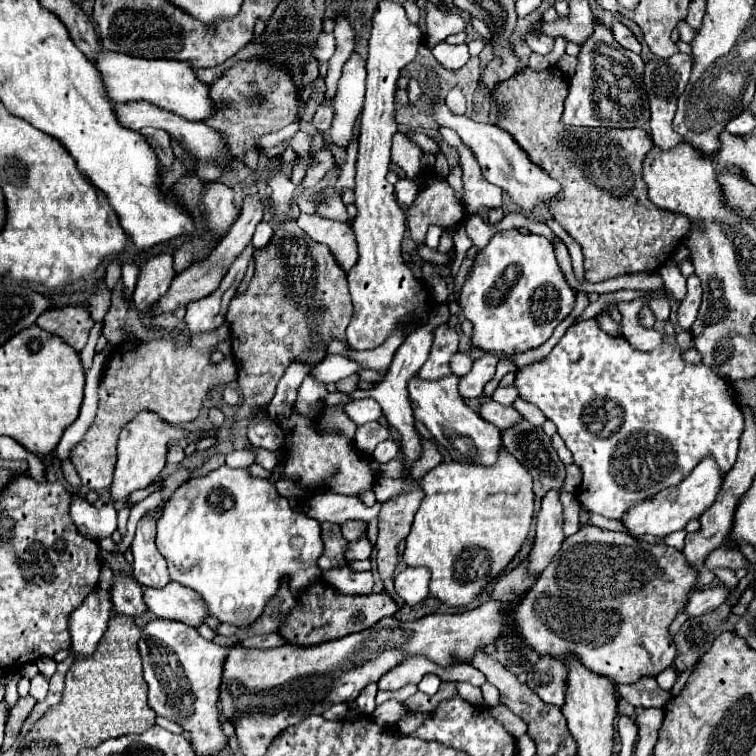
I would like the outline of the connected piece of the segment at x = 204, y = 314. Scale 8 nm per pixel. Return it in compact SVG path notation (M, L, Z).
M250 244L246 248L246 254L242 254L242 258L236 258L234 266L230 266L228 274L224 276L220 286L210 296L200 298L196 302L190 302L186 306L184 324L190 334L204 334L204 332L212 332L214 328L222 326L228 304L230 304L232 296L236 294L240 280L244 278L244 272L246 272L246 266L252 258L252 252L254 252L254 248Z

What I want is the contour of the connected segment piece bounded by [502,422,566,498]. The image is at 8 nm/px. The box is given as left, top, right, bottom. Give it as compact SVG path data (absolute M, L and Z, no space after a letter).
M520 422L518 426L502 432L502 444L532 474L536 498L544 498L548 494L548 490L556 490L558 494L562 494L564 480L566 480L566 466L560 462L550 438L544 434L544 430L540 426L536 428L528 422Z

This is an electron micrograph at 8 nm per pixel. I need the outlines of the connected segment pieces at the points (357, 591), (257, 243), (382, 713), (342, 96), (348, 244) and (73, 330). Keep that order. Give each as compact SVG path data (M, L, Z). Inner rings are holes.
M348 566L324 570L326 582L338 588L338 592L348 596L366 596L372 594L372 572L352 572Z
M260 222L256 226L256 232L254 232L254 238L252 238L252 244L256 250L264 250L268 248L272 242L272 228L268 222Z
M389 699L385 701L382 706L377 706L371 716L380 726L388 728L388 726L396 726L396 722L398 722L402 716L406 716L406 712L410 712L410 708L406 708L404 702Z
M358 52L350 56L342 70L342 78L338 82L338 92L334 98L334 120L332 128L324 132L326 144L336 142L338 146L348 146L354 136L354 122L362 110L364 98L364 78L366 78L366 62Z
M300 214L300 228L312 240L326 244L344 272L354 266L358 252L354 250L354 234L350 230L350 224L326 220L318 214Z
M80 306L50 308L42 312L36 320L36 326L60 336L74 350L82 350L88 340L88 332L94 326L90 314Z

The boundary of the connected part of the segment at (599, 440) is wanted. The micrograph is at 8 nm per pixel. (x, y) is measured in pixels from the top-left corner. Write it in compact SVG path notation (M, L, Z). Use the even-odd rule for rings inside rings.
M594 318L592 320L578 322L578 324L572 324L546 358L538 360L534 364L528 364L528 366L518 368L516 370L514 388L518 390L518 394L520 394L522 400L538 406L542 410L542 414L550 422L556 424L558 434L562 436L562 440L566 442L566 448L574 456L574 464L578 464L582 468L582 484L578 488L578 500L588 510L592 510L592 512L596 512L600 516L606 516L610 520L622 520L622 516L630 510L630 506L640 504L640 502L652 498L654 494L662 492L666 486L672 486L672 484L682 482L682 478L686 478L686 474L690 474L690 470L706 454L712 454L716 460L732 460L732 464L734 464L734 458L736 458L736 452L738 452L740 434L744 430L744 418L742 418L742 412L738 408L738 402L736 402L736 396L734 396L734 388L730 384L726 384L718 374L714 374L708 366L704 366L704 364L684 364L682 362L682 350L678 350L674 346L668 346L668 344L662 344L656 350L650 350L650 352L634 350L626 342L626 338L622 338L622 336L614 338L614 336L606 334L600 328L598 320L594 320Z

